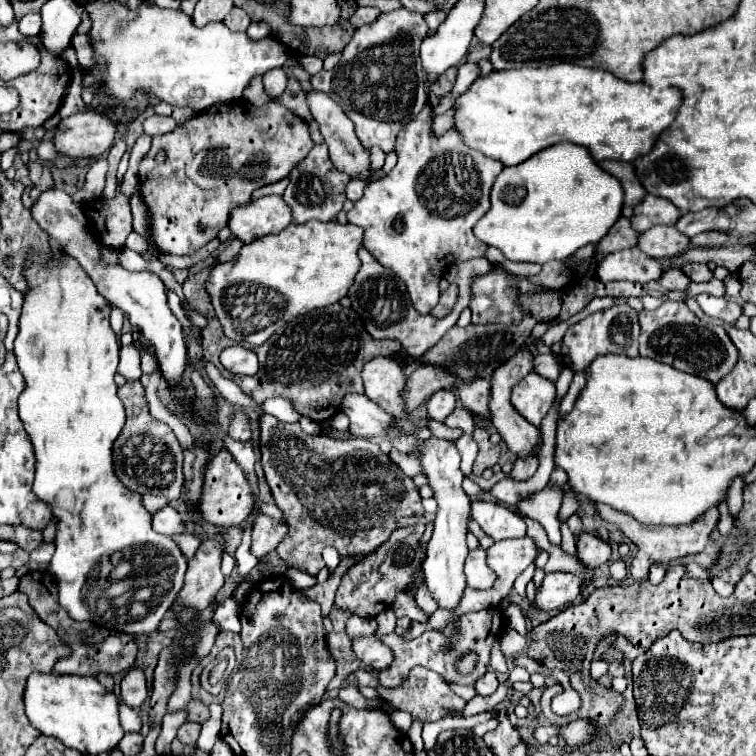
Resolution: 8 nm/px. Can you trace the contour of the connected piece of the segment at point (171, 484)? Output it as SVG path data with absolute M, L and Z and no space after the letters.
M126 381L118 387L118 395L126 407L126 425L120 431L118 439L112 447L112 463L114 473L122 485L136 493L152 493L162 495L168 501L178 499L182 493L184 477L182 477L182 447L172 433L172 429L160 421L156 421L146 403L146 391L140 381Z

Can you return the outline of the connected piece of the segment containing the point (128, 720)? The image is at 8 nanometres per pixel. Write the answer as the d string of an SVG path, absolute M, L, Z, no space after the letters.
M125 704L119 706L119 719L125 732L139 732L142 722L135 710Z

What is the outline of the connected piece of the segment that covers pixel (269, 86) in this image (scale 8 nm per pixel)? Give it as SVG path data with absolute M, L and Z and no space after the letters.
M282 67L270 69L270 71L264 75L264 89L266 89L266 93L268 93L270 97L278 99L278 97L284 93L284 89L286 89L286 81L288 81L288 77L286 77L286 73L284 73Z

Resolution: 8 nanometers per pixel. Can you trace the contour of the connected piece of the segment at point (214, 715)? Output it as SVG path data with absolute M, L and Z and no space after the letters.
M214 701L210 705L210 719L206 723L202 723L202 733L200 733L200 739L198 739L198 749L210 753L214 743L220 739L220 715L222 715L222 707L220 707L218 701Z

